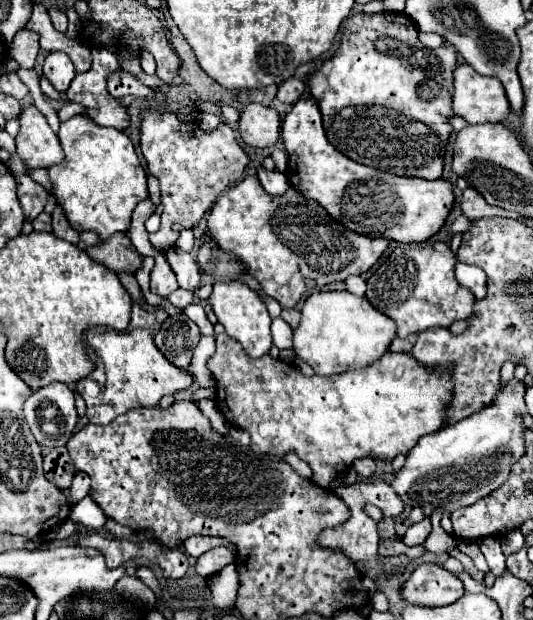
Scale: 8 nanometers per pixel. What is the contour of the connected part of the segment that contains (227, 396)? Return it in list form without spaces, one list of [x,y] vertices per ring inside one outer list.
[[[218,334],[216,336],[216,352],[214,356],[206,362],[208,370],[212,372],[214,380],[216,380],[216,406],[218,410],[226,416],[226,420],[230,424],[236,424],[244,430],[250,432],[252,436],[252,444],[250,448],[256,452],[256,454],[272,454],[272,456],[278,456],[278,458],[284,458],[288,452],[296,452],[304,462],[310,464],[314,476],[312,480],[322,486],[322,488],[328,488],[330,482],[338,476],[340,470],[344,468],[350,468],[352,462],[356,458],[362,458],[362,456],[370,456],[374,460],[384,460],[384,462],[392,462],[398,454],[408,454],[416,442],[420,440],[420,436],[424,434],[430,434],[430,432],[438,432],[442,426],[444,426],[444,406],[448,406],[448,402],[452,402],[452,380],[448,378],[448,370],[428,370],[426,366],[420,366],[420,362],[416,362],[410,354],[396,354],[396,352],[386,352],[380,360],[376,360],[374,364],[370,366],[364,366],[364,368],[356,368],[356,370],[348,370],[348,372],[342,372],[342,374],[334,374],[334,376],[304,376],[294,364],[286,364],[284,360],[280,358],[272,358],[270,354],[264,354],[262,358],[256,358],[252,360],[244,350],[242,346],[232,340],[228,334]]]

